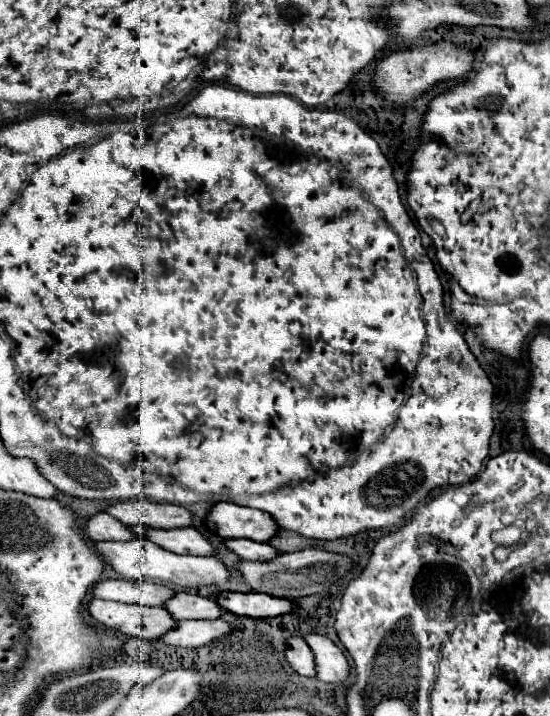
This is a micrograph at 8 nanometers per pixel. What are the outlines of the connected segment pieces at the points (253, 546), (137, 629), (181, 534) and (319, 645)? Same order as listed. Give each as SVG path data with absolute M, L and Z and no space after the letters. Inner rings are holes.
M229 539L225 545L231 551L235 551L241 559L249 559L249 561L271 561L281 555L281 551L271 547L269 543L257 543L251 539Z
M93 599L89 613L103 625L139 639L159 639L175 629L177 619L165 607L141 607Z
M145 525L133 527L141 537L161 545L167 551L179 555L215 555L215 547L207 537L203 537L195 527L183 529L149 529Z
M307 635L305 641L309 643L315 663L317 663L317 679L325 683L343 683L347 681L351 667L347 663L347 657L343 651L327 637L321 635Z

